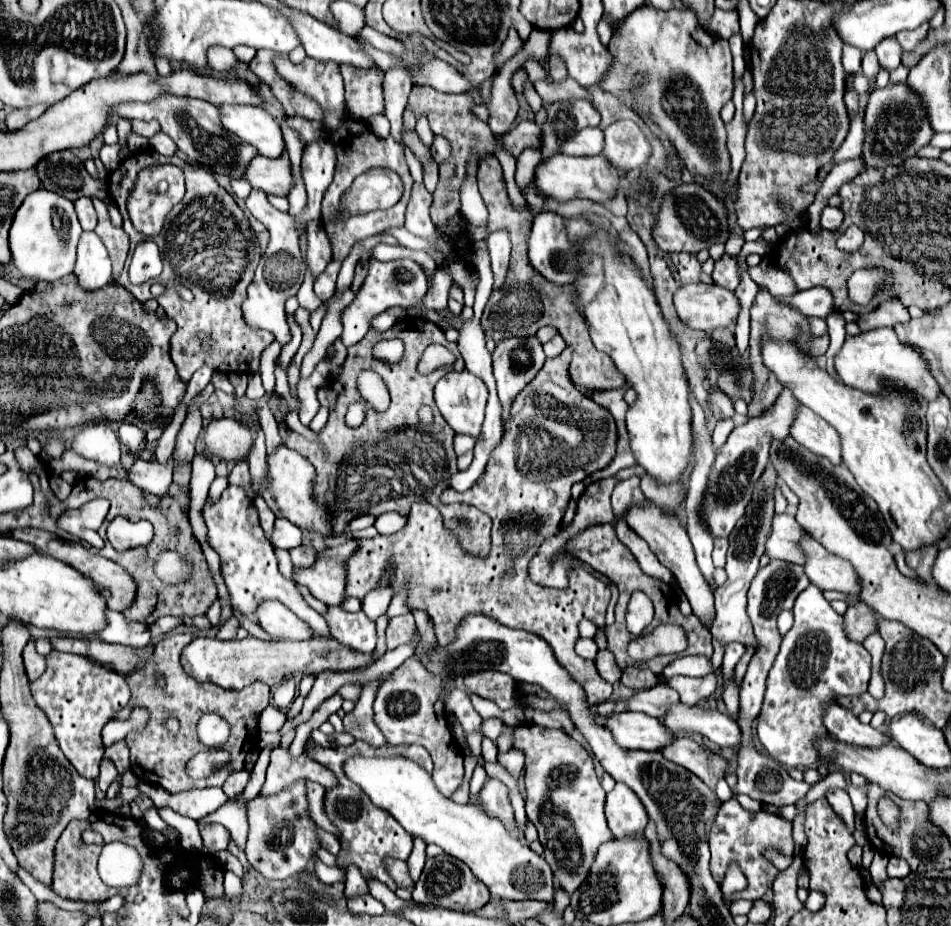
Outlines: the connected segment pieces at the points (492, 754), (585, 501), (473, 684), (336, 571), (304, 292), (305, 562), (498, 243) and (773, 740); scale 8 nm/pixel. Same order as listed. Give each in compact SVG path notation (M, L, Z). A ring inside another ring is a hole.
M484 737L482 739L482 757L484 757L484 761L496 761L496 755L498 755L496 743L492 739Z
M602 479L602 481L588 485L578 501L578 511L576 511L574 521L570 525L564 525L556 535L548 537L540 545L538 553L550 555L552 551L560 551L564 547L564 541L568 541L568 537L574 537L578 531L582 531L590 525L612 523L614 513L612 513L612 505L610 505L610 495L612 495L614 485L616 485L616 479Z
M480 671L464 677L464 685L468 693L474 693L482 699L494 701L500 709L518 707L516 699L516 681L506 673L496 671Z
M320 559L308 569L294 569L294 581L304 585L318 601L340 605L346 585L346 563Z
M306 269L306 275L304 275L304 283L302 283L302 287L300 287L300 291L298 291L298 301L300 301L300 307L306 307L308 311L316 311L322 303L320 303L320 299L314 295L314 291L312 291L312 283L314 283L314 275L312 275L312 271L310 269Z
M296 547L296 549L290 549L290 557L292 557L292 563L294 567L308 567L316 561L316 551L312 547Z
M496 231L486 239L486 247L488 247L488 255L490 255L490 263L492 263L492 273L494 273L494 289L498 291L504 281L506 281L506 273L508 273L508 259L510 259L510 239L506 231Z
M808 585L794 603L794 625L784 635L780 653L776 655L776 661L768 675L766 697L756 725L758 739L762 741L764 749L784 767L798 767L798 769L816 767L818 755L812 741L814 737L826 731L826 727L822 725L822 709L820 709L822 703L836 701L836 697L840 695L848 695L848 697L862 695L868 689L870 675L872 675L870 653L864 649L862 643L854 643L846 637L842 627L842 615L838 615L830 607L830 603L824 599L822 591L816 585Z

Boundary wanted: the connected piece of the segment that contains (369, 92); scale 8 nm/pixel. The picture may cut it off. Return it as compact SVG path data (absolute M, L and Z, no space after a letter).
M340 65L344 77L345 105L350 113L367 121L376 113L384 113L384 73L378 67L372 69L352 69L350 65Z

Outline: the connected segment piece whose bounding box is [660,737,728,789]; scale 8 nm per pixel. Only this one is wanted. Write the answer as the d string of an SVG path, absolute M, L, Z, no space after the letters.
M686 737L674 739L668 747L660 749L660 753L668 761L672 761L672 763L692 771L694 775L698 775L710 789L714 789L716 781L720 777L724 777L726 767L728 767L728 761L724 761L720 755L712 753L706 747L700 747L696 741L686 739Z

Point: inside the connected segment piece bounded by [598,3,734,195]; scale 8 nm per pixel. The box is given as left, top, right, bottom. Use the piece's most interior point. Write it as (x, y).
(689, 72)

